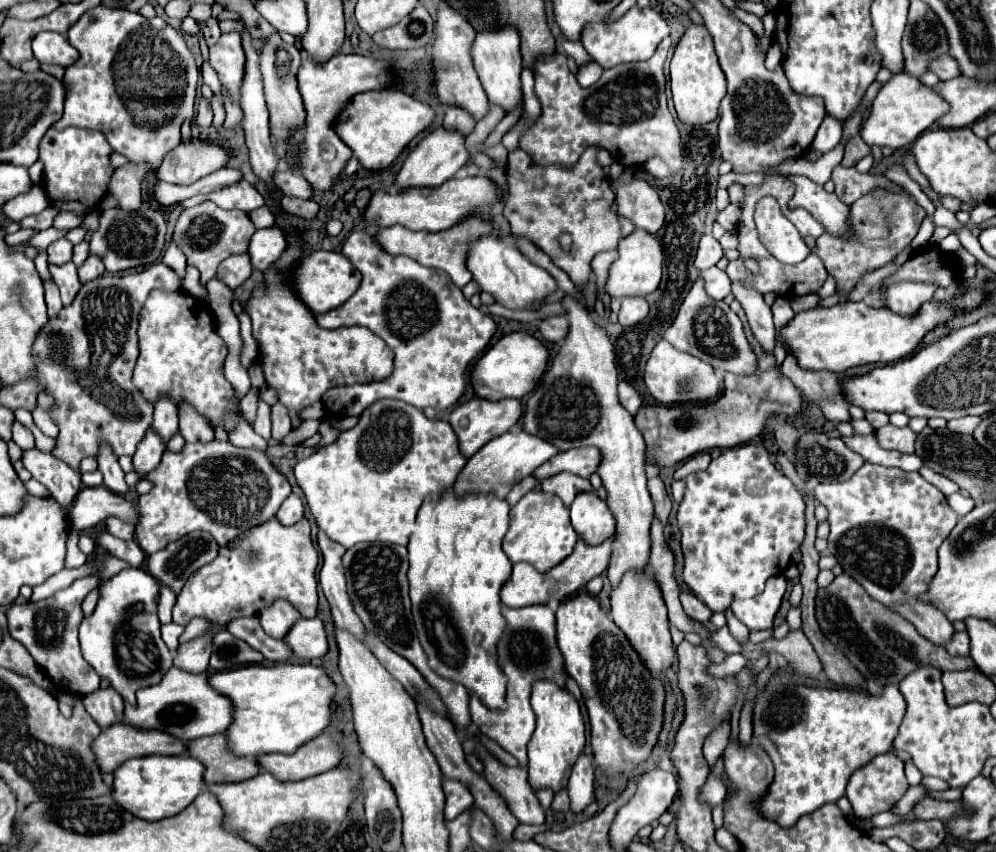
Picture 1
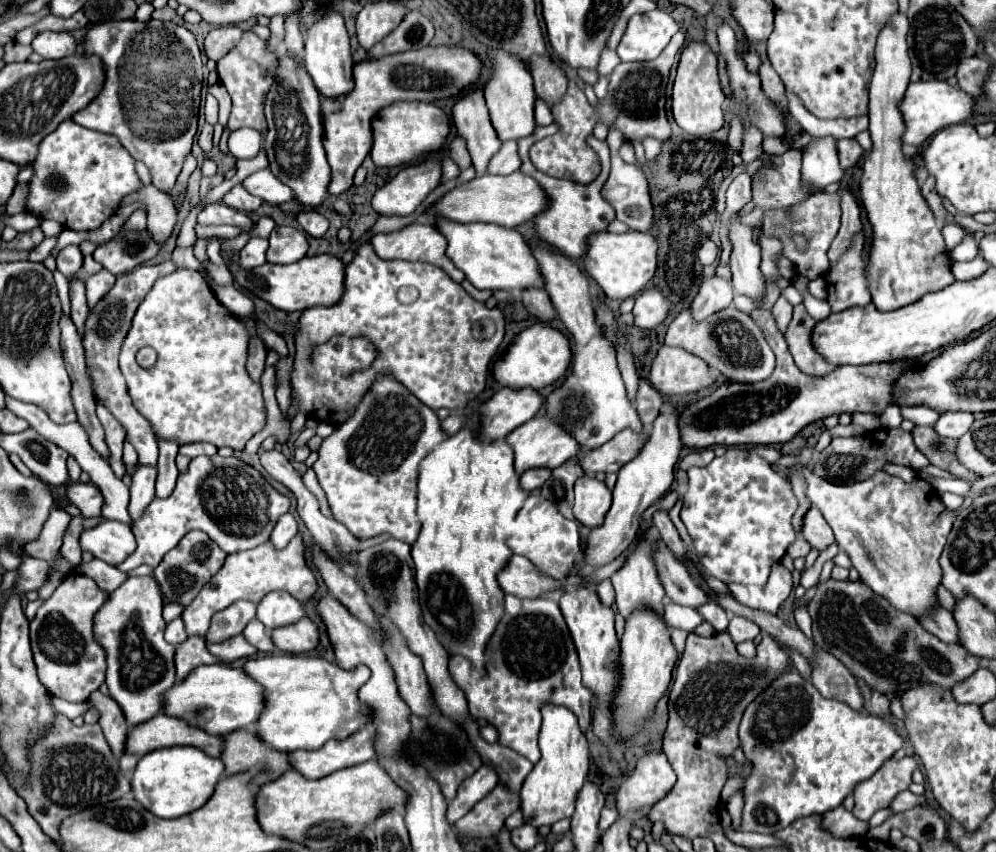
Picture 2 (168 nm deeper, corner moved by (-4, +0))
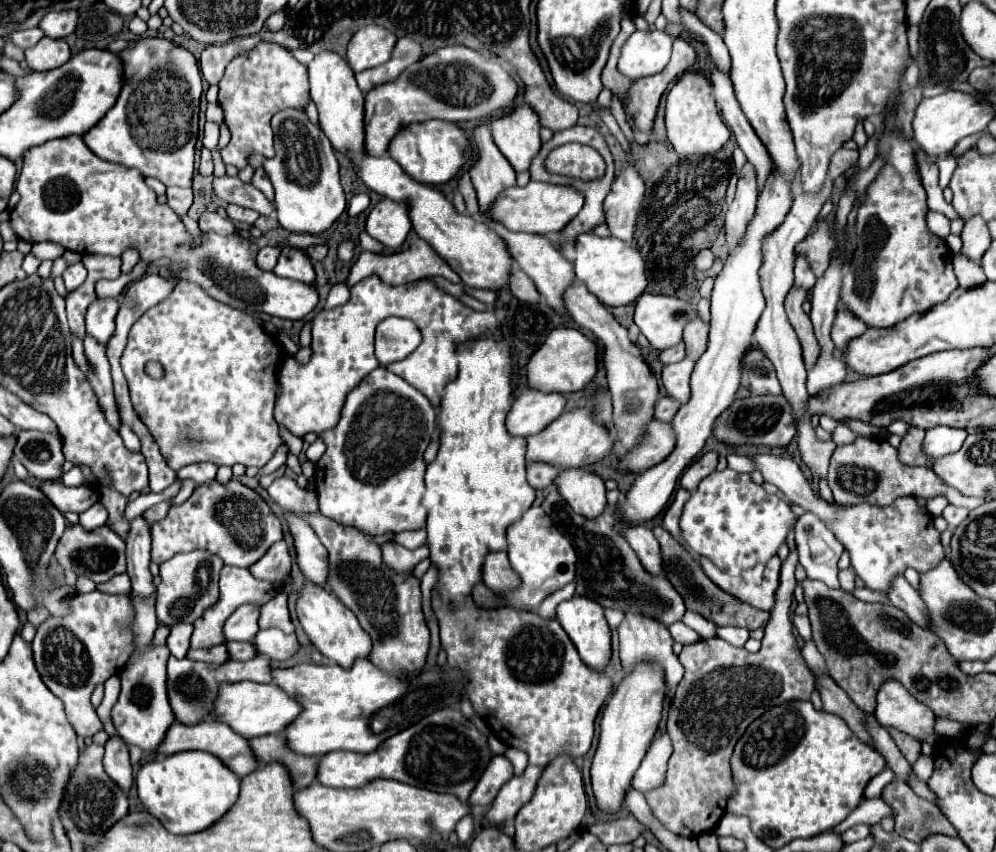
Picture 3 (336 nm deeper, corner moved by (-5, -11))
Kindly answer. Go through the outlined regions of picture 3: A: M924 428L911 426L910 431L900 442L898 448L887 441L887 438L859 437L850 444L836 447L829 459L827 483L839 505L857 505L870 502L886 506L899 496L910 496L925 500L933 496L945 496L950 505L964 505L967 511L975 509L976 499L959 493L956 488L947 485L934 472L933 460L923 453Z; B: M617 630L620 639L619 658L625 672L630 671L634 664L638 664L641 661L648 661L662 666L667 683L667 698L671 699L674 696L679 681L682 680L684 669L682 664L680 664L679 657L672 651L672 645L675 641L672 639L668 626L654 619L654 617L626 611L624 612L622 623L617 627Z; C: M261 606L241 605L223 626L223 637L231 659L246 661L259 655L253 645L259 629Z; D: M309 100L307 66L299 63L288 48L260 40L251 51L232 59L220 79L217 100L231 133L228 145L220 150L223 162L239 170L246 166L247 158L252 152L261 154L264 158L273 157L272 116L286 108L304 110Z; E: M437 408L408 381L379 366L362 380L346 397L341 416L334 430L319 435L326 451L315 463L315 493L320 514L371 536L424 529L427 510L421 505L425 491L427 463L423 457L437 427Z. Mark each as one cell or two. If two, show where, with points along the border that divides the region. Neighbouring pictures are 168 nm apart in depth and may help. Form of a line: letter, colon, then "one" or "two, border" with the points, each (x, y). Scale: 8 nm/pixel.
A: two, border (898, 448), (897, 455), (906, 464), (928, 466), (930, 468)
B: one
C: two, border (225, 642), (231, 640), (252, 642)
D: one
E: one

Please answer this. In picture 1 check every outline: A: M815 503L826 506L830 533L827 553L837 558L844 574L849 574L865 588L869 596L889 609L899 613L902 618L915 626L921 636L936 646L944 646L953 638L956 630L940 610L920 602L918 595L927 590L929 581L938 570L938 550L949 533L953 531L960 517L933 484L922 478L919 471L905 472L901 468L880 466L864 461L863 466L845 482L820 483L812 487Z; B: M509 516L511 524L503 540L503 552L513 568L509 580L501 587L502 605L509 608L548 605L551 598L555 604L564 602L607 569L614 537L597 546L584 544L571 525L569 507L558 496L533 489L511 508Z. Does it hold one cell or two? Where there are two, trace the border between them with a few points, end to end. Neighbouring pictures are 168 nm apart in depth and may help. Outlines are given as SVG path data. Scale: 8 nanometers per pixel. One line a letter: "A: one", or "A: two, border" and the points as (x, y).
A: one
B: two, border (578, 539), (570, 554), (546, 571), (538, 571), (524, 561), (513, 565)

